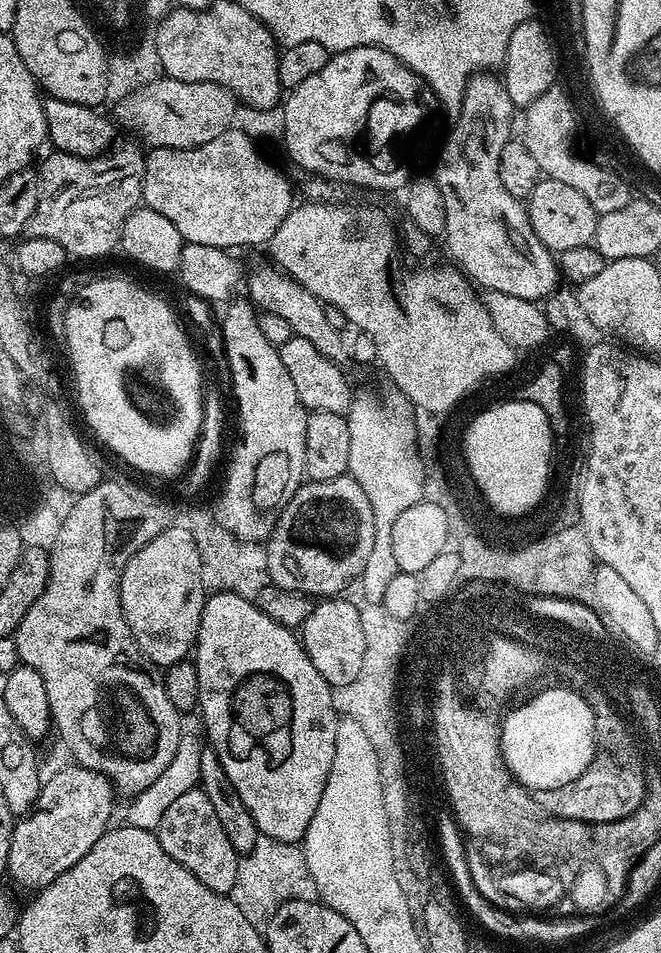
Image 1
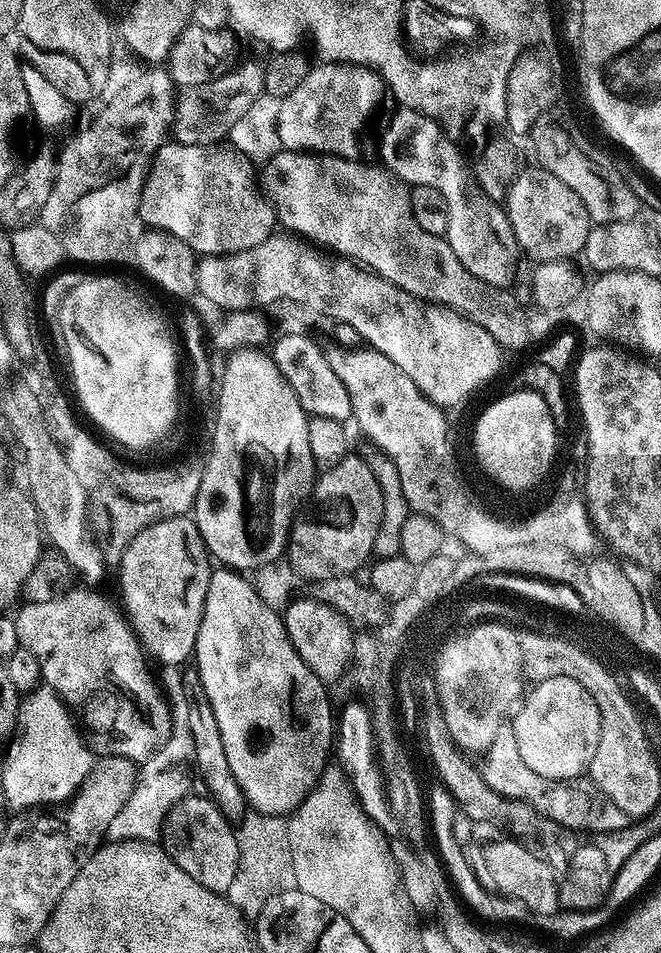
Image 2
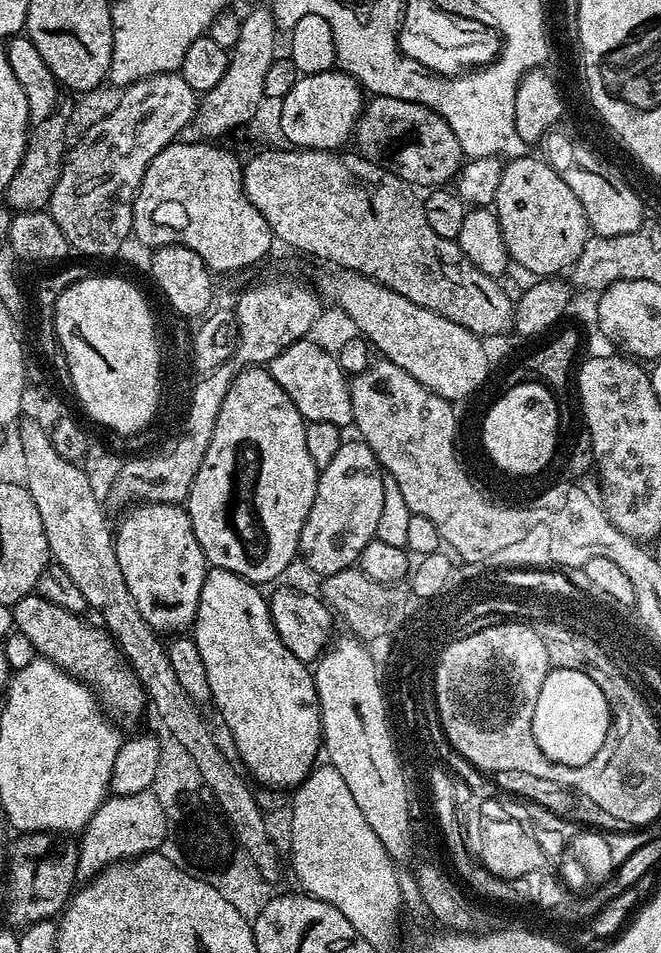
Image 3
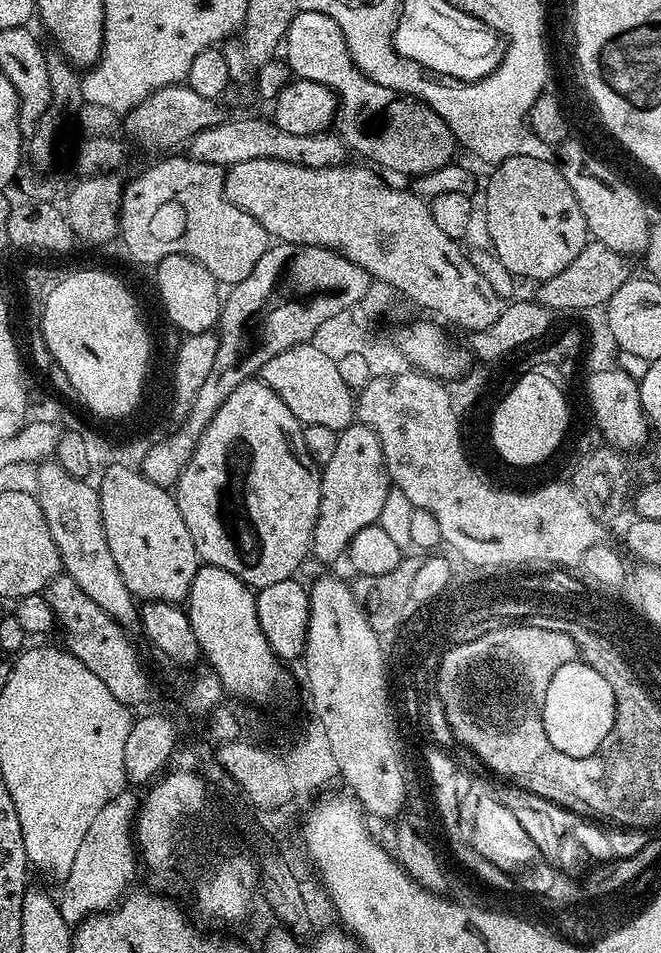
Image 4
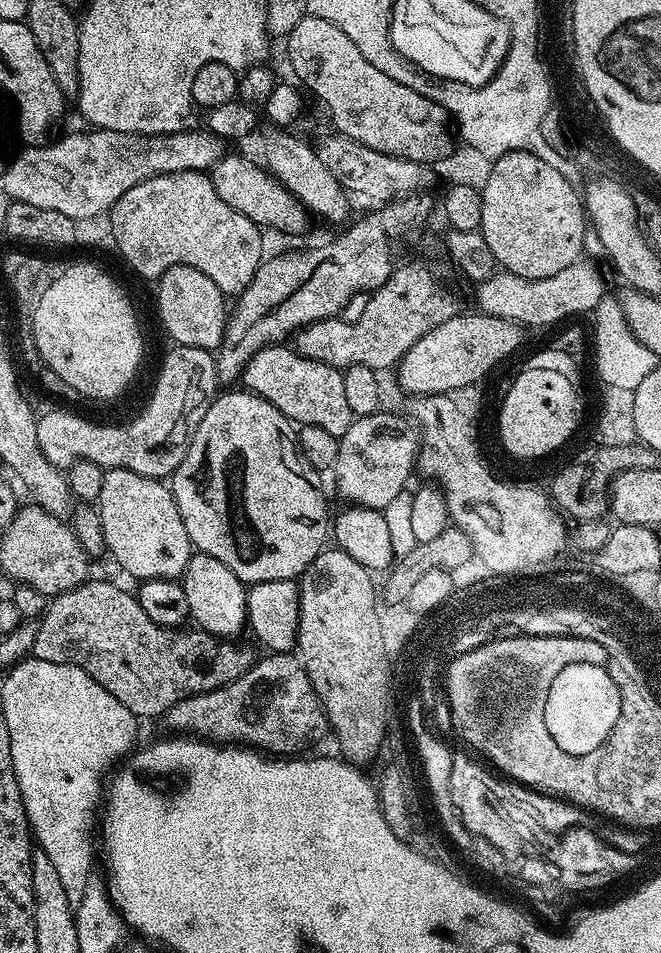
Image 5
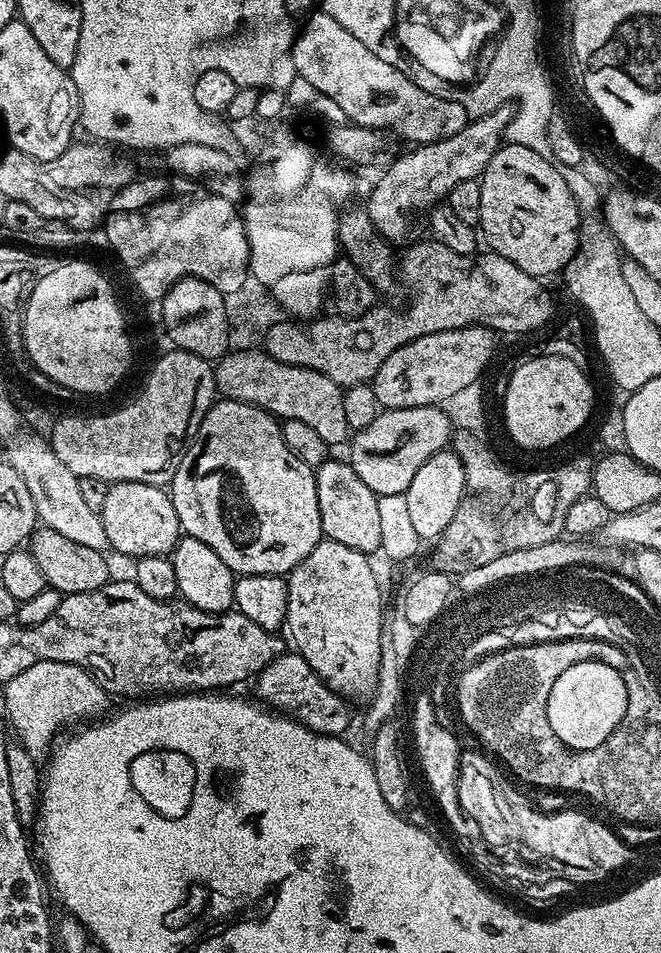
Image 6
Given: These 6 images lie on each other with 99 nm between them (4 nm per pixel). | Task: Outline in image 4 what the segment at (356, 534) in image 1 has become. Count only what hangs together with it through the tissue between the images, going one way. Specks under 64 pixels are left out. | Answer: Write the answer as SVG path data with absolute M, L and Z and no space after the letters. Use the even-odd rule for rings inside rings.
M352 423L340 433L338 447L320 474L320 513L312 531L311 555L320 562L341 559L354 534L379 521L389 487L379 438L365 424Z

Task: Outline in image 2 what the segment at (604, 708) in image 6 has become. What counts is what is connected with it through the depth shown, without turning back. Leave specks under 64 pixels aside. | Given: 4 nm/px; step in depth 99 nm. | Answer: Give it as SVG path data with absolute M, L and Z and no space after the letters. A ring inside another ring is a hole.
M570 677L547 678L529 692L523 697L525 700L520 713L515 714L510 724L522 762L547 780L575 781L583 777L598 750L602 731L595 698Z

